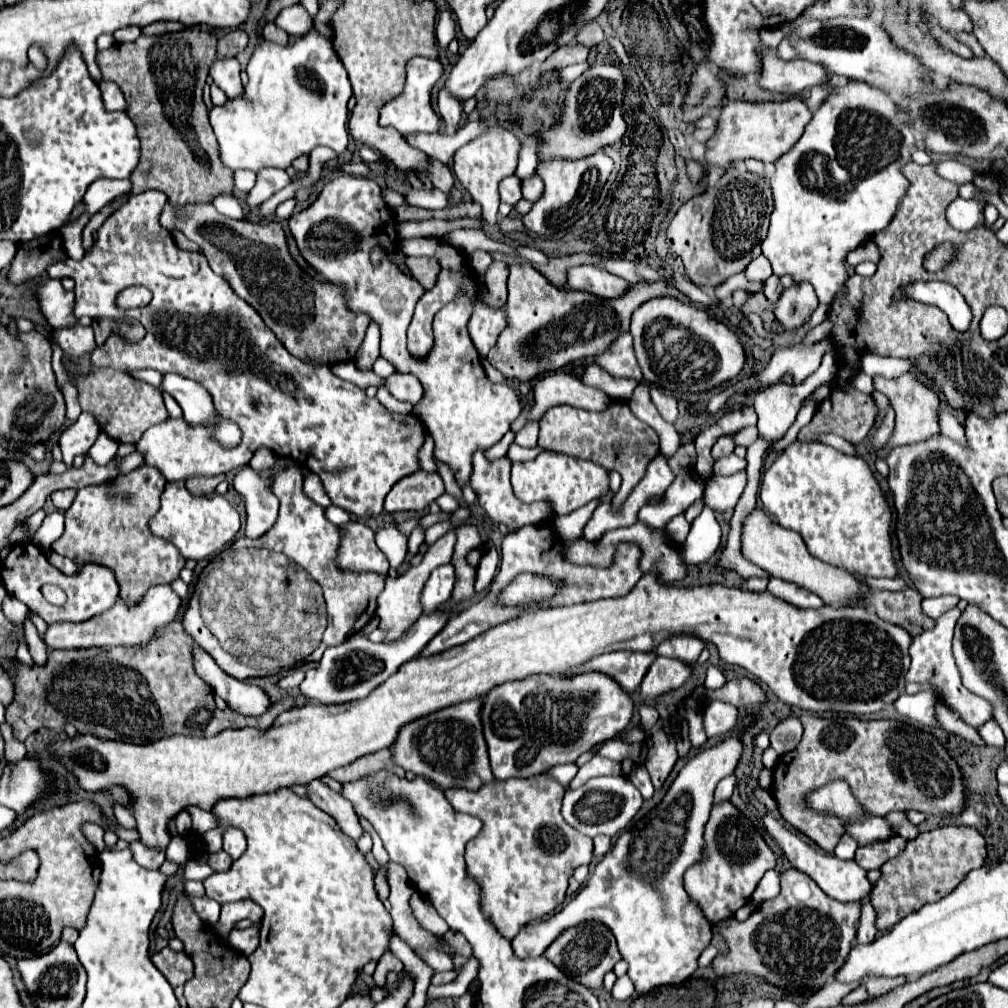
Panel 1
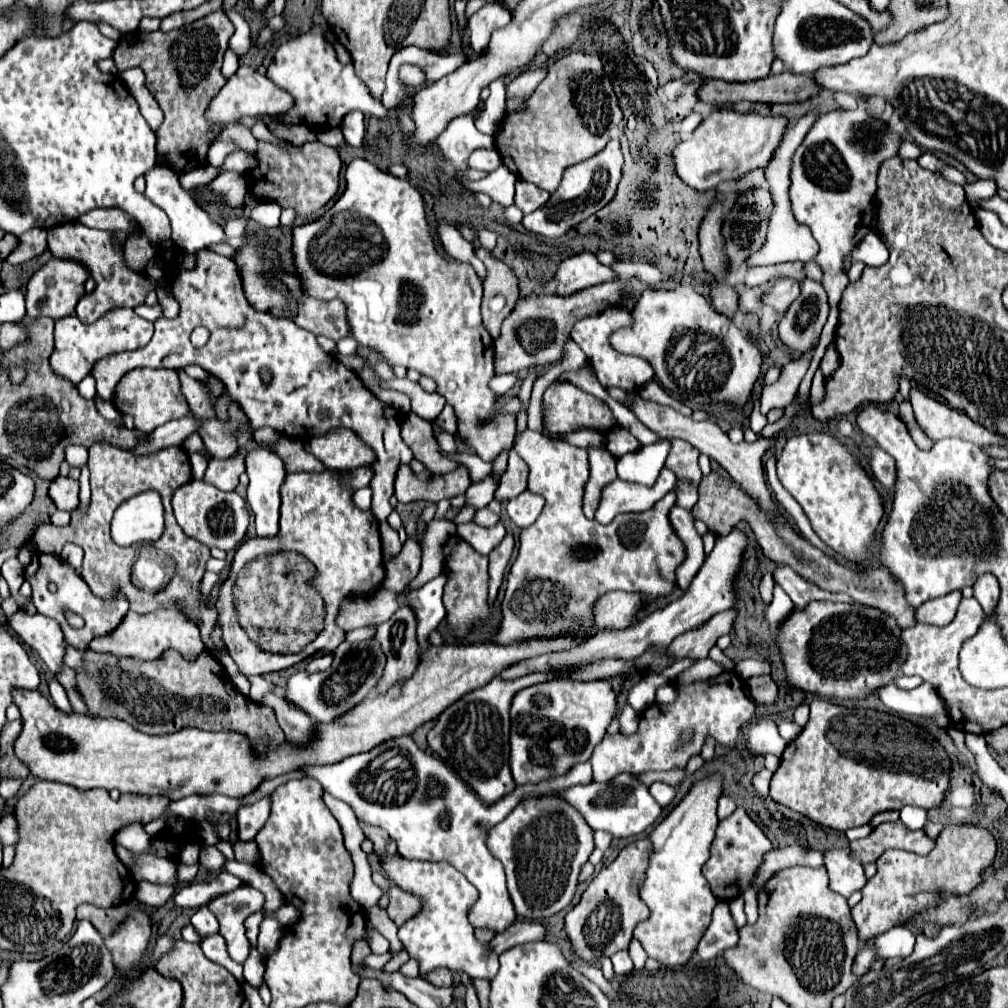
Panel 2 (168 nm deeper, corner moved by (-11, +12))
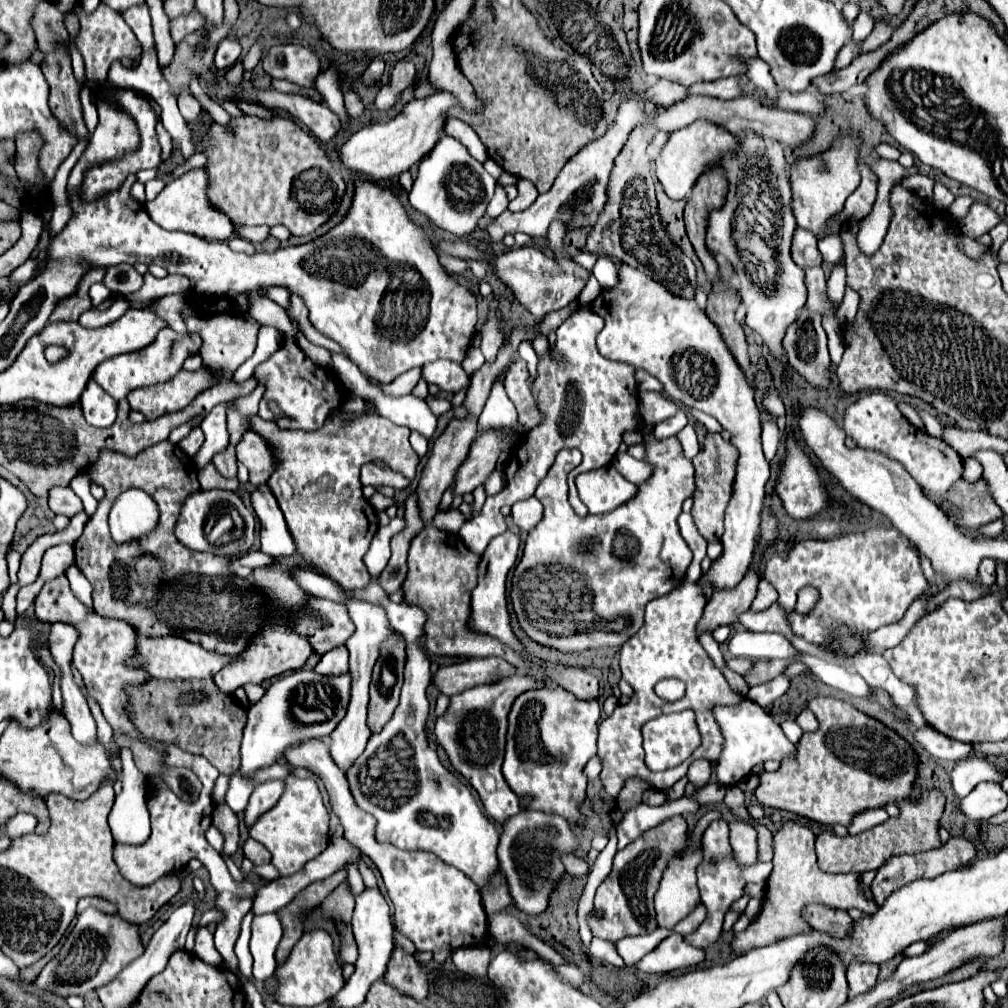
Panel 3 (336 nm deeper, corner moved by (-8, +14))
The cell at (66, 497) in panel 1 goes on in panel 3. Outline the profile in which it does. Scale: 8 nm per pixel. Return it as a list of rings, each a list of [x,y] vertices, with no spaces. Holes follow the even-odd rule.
[[[53,488],[53,492],[49,492],[49,508],[55,514],[73,518],[75,514],[79,514],[83,510],[83,504],[71,488]]]

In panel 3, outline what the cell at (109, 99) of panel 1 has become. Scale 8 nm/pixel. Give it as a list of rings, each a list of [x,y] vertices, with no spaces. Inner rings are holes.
[[[161,122],[157,124],[157,136],[159,136],[159,144],[161,144],[161,156],[165,160],[171,154],[171,136],[169,136],[169,132],[165,132]]]

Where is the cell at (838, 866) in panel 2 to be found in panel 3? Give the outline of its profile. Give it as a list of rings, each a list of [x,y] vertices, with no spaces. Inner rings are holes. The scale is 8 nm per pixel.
[[[853,962],[846,970],[847,982],[849,982],[849,998],[855,998],[863,992],[869,992],[869,988],[875,986],[879,974],[877,964],[859,964]]]

